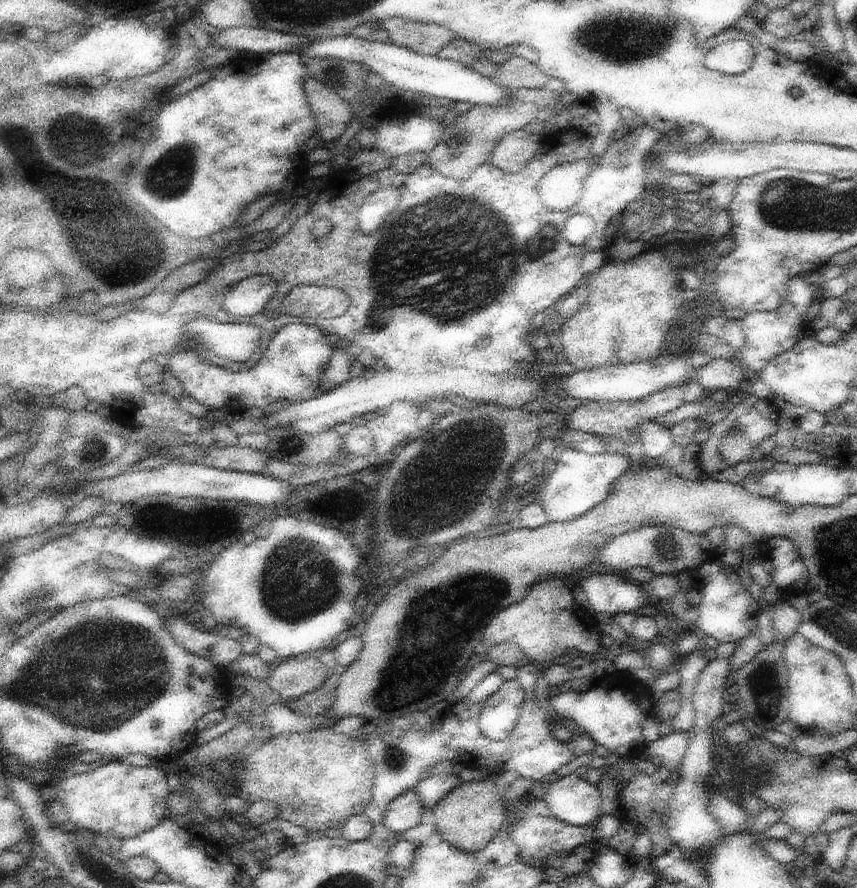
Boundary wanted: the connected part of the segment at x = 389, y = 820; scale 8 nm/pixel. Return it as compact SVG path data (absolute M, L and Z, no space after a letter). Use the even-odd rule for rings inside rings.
M416 787L396 797L386 811L385 827L395 833L406 832L425 821L425 806Z

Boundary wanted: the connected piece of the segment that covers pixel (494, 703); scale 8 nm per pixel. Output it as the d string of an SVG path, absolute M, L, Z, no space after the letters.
M516 679L504 681L484 703L479 718L484 736L491 741L508 738L519 723L524 699L525 693Z

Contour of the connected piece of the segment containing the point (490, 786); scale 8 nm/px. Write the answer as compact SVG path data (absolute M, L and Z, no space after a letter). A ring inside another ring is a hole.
M490 780L463 781L452 789L434 808L430 818L438 835L446 842L472 854L484 850L500 829L505 828L507 812L502 796L502 785Z

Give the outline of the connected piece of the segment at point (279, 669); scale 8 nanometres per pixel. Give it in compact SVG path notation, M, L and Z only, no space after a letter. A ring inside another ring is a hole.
M319 653L290 657L272 669L266 682L284 700L297 700L320 688L329 678L331 670L320 659Z

